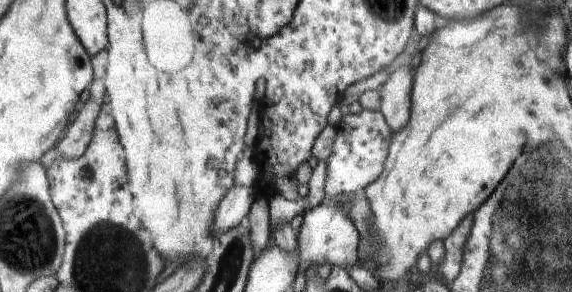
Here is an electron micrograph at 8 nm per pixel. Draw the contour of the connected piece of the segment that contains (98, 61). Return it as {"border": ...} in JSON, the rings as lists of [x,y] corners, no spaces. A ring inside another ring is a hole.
{"border":[[[107,49],[94,55],[92,62],[95,64],[95,77],[92,85],[89,86],[90,97],[84,103],[77,118],[70,123],[67,135],[39,159],[39,163],[44,168],[49,165],[55,166],[58,160],[64,158],[79,159],[93,139],[95,122],[105,101],[103,75],[105,75],[105,63],[107,63]]]}

